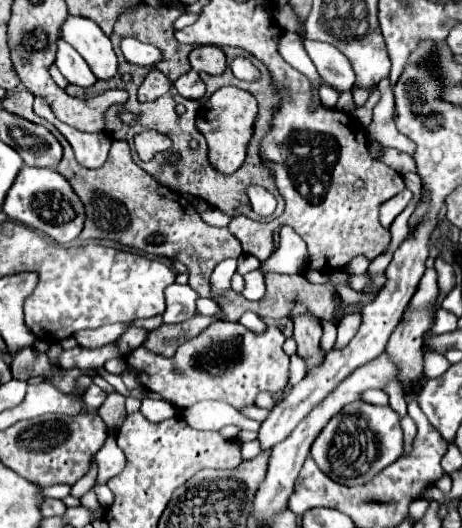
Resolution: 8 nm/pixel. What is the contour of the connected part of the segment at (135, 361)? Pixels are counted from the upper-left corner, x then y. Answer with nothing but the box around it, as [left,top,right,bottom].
[127,321,289,409]

